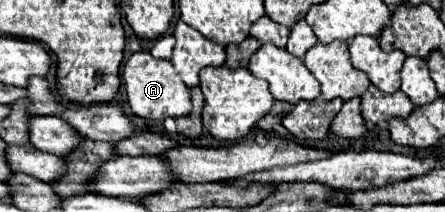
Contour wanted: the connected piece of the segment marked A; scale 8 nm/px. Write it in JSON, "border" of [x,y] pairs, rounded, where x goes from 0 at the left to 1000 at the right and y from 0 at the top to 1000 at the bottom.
{"border":[[[333,241],[297,250],[288,297],[279,307],[279,401],[288,439],[288,486],[306,552],[333,571],[369,571],[373,552],[418,552],[431,533],[431,458],[427,420],[404,382],[404,354],[387,316],[382,288],[346,278]]]}

